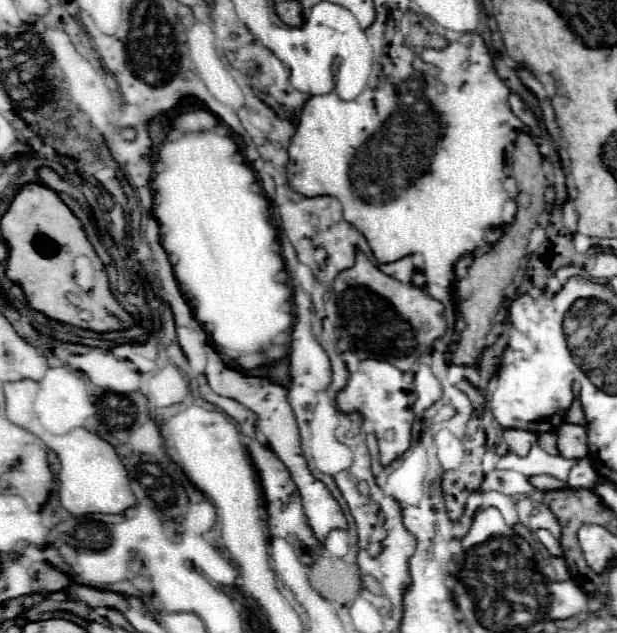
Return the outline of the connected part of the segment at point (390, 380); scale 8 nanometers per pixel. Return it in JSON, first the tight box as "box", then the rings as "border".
{"box":[338,360,416,466],"border":[[[362,360],[358,370],[350,374],[350,380],[342,392],[338,392],[338,408],[342,412],[360,412],[374,430],[380,446],[380,462],[388,466],[396,458],[400,458],[410,446],[410,428],[414,422],[412,406],[416,402],[414,384],[406,382],[402,372],[396,370],[390,362],[384,360]]]}

